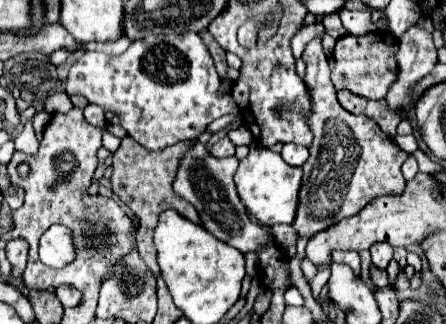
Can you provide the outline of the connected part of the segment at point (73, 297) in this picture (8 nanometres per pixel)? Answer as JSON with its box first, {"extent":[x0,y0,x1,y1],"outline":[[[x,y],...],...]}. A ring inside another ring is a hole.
{"extent":[55,286,81,308],"outline":[[[59,286],[59,288],[55,290],[55,294],[57,294],[59,302],[63,304],[63,308],[77,306],[77,304],[79,304],[79,298],[81,298],[81,294],[79,294],[73,286]]]}

